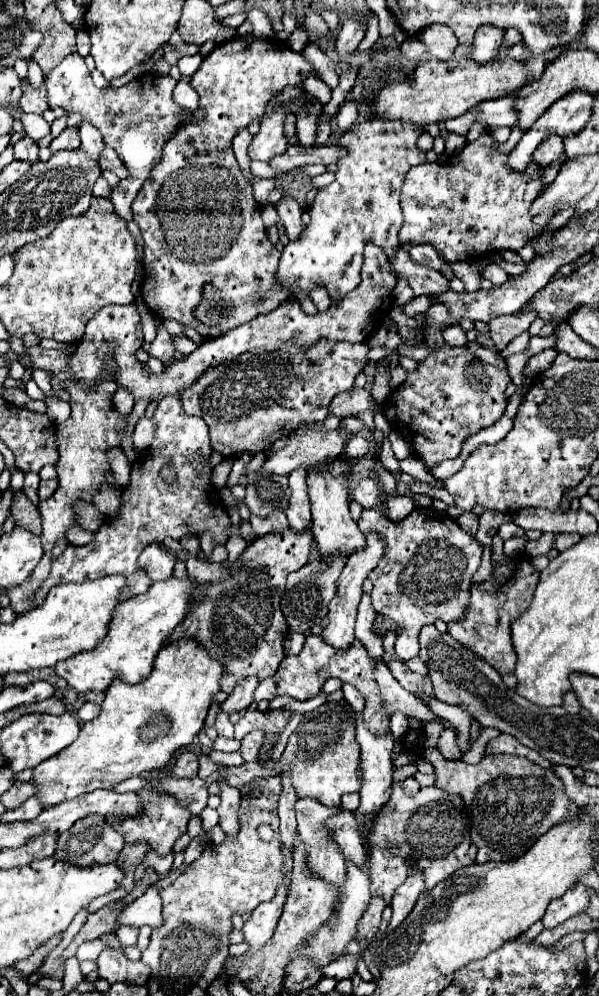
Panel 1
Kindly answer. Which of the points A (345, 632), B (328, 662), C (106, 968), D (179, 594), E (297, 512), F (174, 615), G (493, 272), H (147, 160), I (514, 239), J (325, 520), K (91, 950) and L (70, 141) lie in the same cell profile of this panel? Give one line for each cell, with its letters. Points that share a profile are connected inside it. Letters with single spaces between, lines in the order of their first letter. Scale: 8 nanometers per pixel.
A
B
C
D F
E
G
H
I
J
K
L

